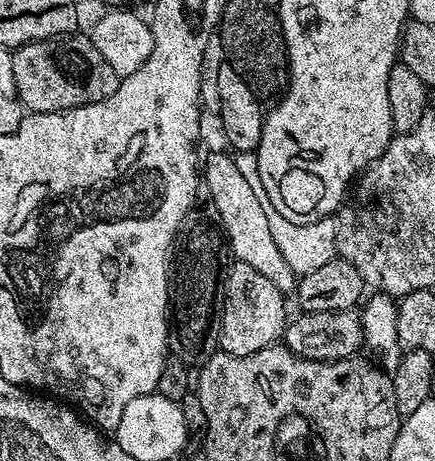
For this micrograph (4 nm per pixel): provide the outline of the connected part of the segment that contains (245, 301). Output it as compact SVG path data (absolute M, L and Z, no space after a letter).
M234 260L224 272L224 291L220 301L222 325L218 339L221 351L247 356L281 341L288 323L286 300L283 292L260 274L260 270L254 270L248 262Z

